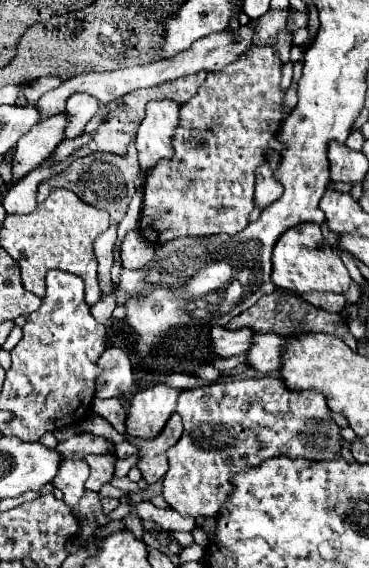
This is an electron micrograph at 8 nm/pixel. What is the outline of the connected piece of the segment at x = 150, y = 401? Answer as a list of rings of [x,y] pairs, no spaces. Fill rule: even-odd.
[[[155,385],[151,389],[139,391],[131,395],[127,421],[125,421],[125,435],[151,439],[157,437],[169,415],[175,411],[179,391],[167,385]]]

